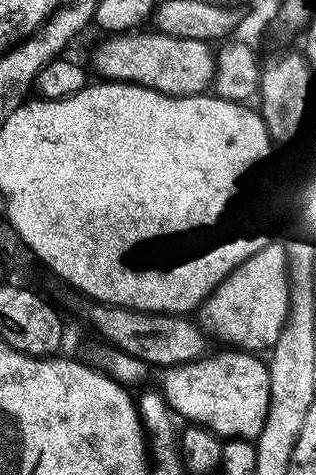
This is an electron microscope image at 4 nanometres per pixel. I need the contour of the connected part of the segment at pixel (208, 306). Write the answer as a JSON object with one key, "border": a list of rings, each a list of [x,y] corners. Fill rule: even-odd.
{"border":[[[269,241],[250,256],[195,311],[194,322],[209,339],[217,338],[228,348],[241,352],[271,351],[288,315],[288,271],[283,245]]]}

